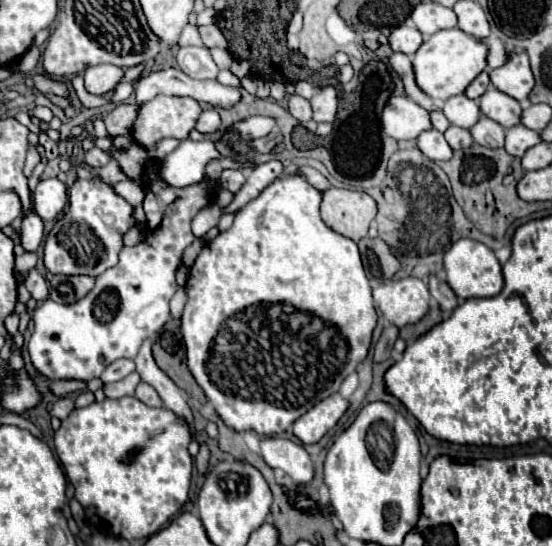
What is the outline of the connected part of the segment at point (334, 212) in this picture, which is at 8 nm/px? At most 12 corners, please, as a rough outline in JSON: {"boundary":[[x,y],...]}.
{"boundary":[[323,191],[321,217],[337,233],[367,237],[377,203],[363,191]]}

